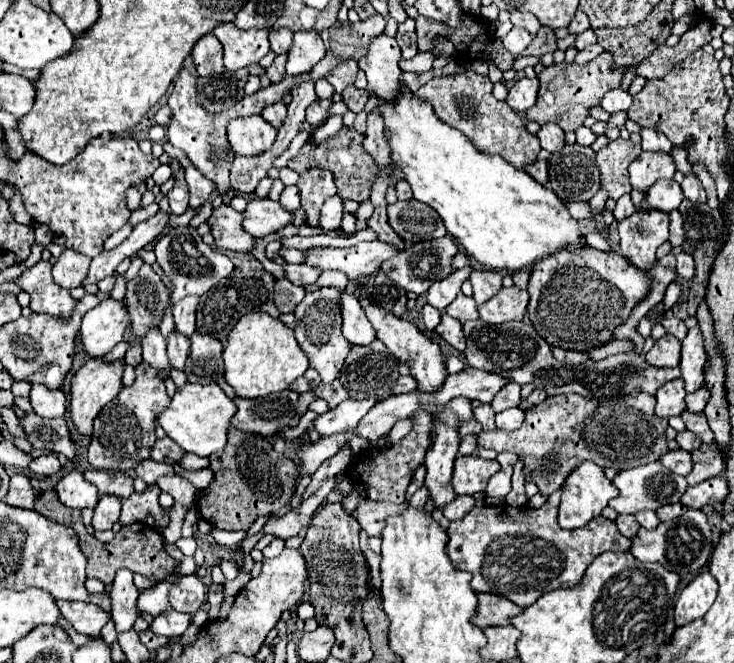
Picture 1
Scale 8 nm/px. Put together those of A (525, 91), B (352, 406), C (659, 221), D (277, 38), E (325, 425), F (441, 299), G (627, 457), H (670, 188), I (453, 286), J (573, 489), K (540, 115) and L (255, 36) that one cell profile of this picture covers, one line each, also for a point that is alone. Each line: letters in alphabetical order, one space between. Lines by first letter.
A
B E
C
D
F I
G
H
J
K
L

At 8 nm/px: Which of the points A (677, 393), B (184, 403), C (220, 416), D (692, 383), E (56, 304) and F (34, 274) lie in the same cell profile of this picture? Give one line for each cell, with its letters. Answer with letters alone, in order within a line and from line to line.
A
B C
D
E F

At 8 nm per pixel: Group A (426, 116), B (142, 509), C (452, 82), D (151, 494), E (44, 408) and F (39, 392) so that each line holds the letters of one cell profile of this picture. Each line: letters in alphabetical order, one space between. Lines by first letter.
A
B D
C
E F

